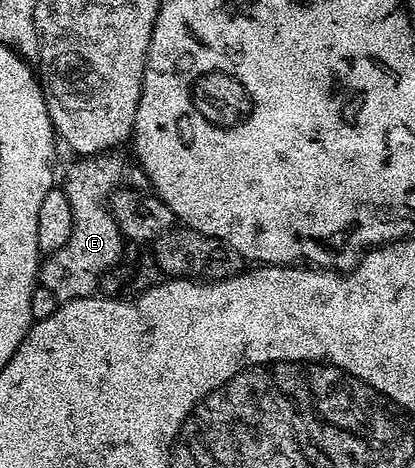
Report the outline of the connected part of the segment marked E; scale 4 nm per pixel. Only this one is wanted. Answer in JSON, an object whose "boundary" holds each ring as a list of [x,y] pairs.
{"boundary":[[[102,153],[82,158],[80,163],[81,203],[79,199],[73,208],[71,237],[67,237],[67,245],[63,245],[63,249],[48,252],[39,267],[39,283],[51,289],[58,301],[92,296],[98,290],[102,273],[117,266],[122,258],[123,236],[107,202],[123,179],[121,159],[117,153]]]}

